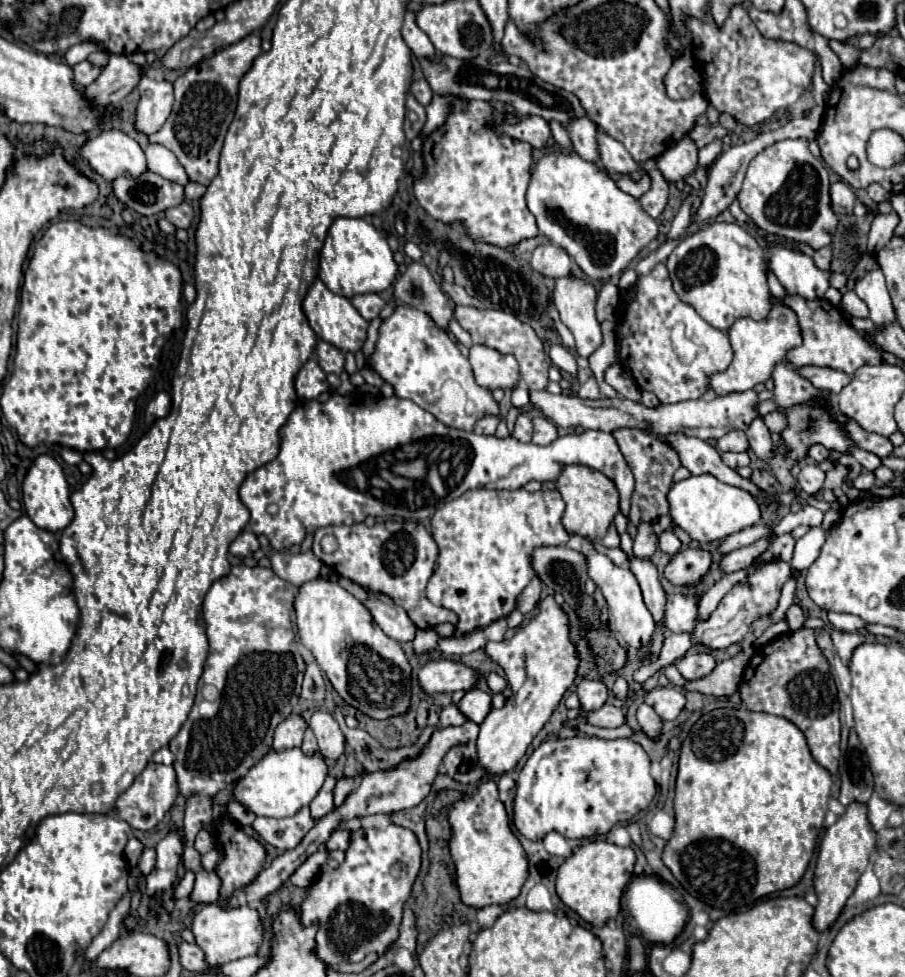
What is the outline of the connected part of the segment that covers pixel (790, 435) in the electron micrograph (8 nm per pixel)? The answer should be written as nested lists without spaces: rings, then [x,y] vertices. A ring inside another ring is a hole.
[[[823,400],[823,402],[813,402],[813,404],[795,404],[791,408],[785,408],[785,418],[787,418],[787,428],[785,432],[781,434],[783,442],[785,442],[785,460],[789,460],[791,464],[799,464],[801,460],[807,458],[807,452],[811,446],[815,444],[823,444],[825,448],[829,450],[835,450],[839,454],[851,454],[855,456],[855,460],[867,468],[867,470],[875,470],[877,466],[881,466],[881,460],[879,456],[859,448],[851,436],[847,434],[845,430],[845,424],[835,420],[835,410],[837,410],[837,404],[833,404],[833,400]]]

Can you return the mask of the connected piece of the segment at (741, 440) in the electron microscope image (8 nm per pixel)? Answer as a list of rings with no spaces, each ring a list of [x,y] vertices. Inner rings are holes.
[[[731,430],[723,438],[717,440],[717,450],[725,452],[745,452],[747,450],[747,438],[743,430]]]

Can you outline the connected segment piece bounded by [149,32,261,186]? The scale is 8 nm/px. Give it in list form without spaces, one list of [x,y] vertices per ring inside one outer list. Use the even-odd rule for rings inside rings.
[[[253,32],[251,36],[245,36],[243,40],[215,52],[211,58],[201,60],[175,80],[175,102],[171,116],[159,132],[149,136],[149,142],[169,148],[177,156],[179,164],[185,168],[191,182],[207,186],[217,176],[221,146],[237,108],[239,82],[251,70],[259,54],[261,36],[259,32]]]

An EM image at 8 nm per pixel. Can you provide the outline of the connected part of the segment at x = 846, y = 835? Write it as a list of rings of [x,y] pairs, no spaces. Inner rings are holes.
[[[849,804],[845,808],[845,814],[833,826],[825,830],[821,846],[819,846],[815,878],[813,878],[819,904],[815,906],[815,914],[811,918],[813,928],[817,932],[825,932],[831,924],[835,924],[847,898],[855,890],[857,878],[869,864],[869,856],[873,850],[875,850],[875,834],[869,828],[867,808],[863,804]]]

